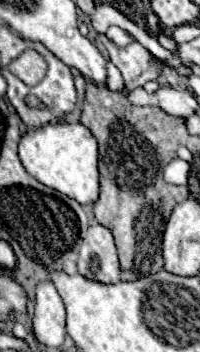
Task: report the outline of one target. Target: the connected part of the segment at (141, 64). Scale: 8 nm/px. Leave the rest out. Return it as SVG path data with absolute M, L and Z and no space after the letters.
M99 34L99 38L109 52L109 60L121 70L121 74L125 78L123 92L129 92L137 86L143 86L143 82L147 82L147 80L157 80L163 74L165 64L161 60L157 60L139 42L131 42L125 48L117 48L115 44L111 44L107 40L107 36Z

